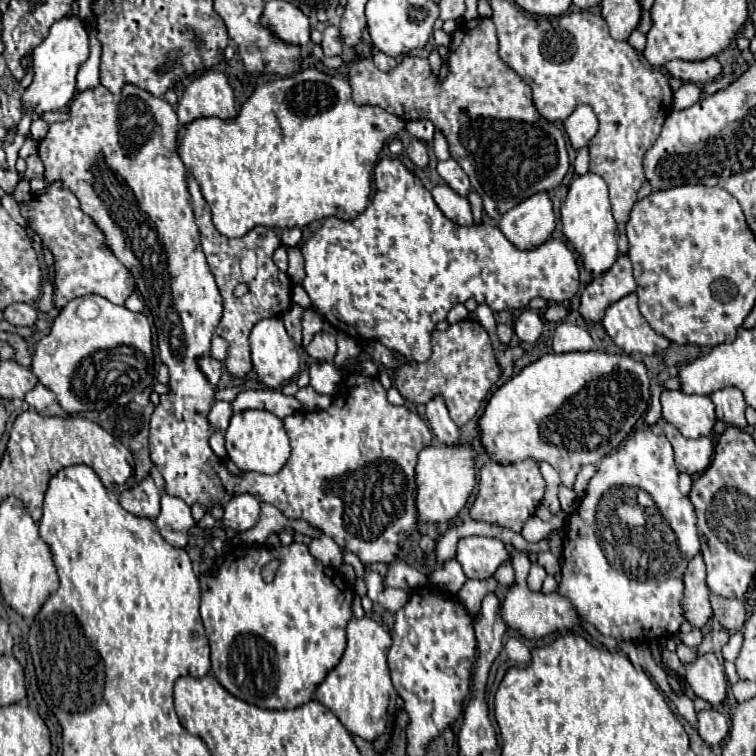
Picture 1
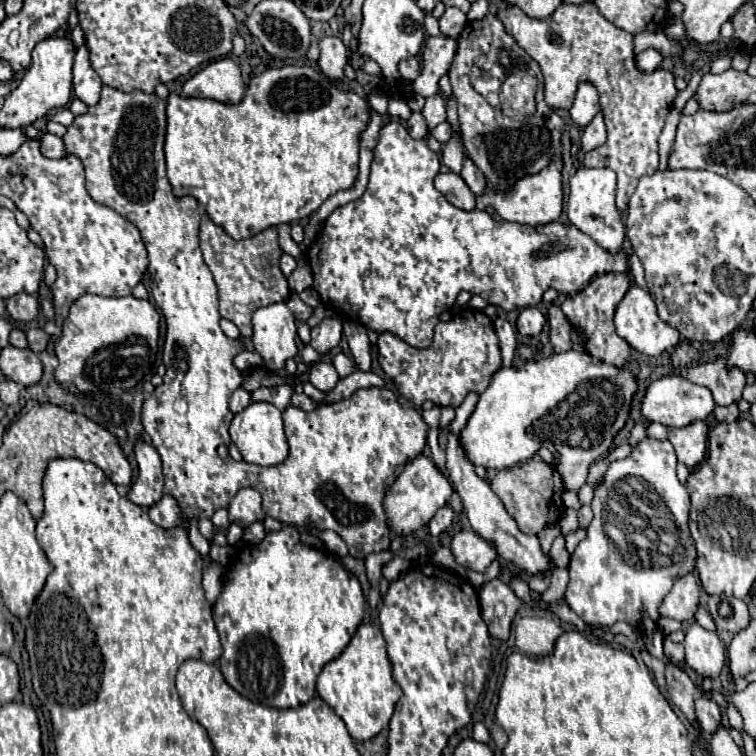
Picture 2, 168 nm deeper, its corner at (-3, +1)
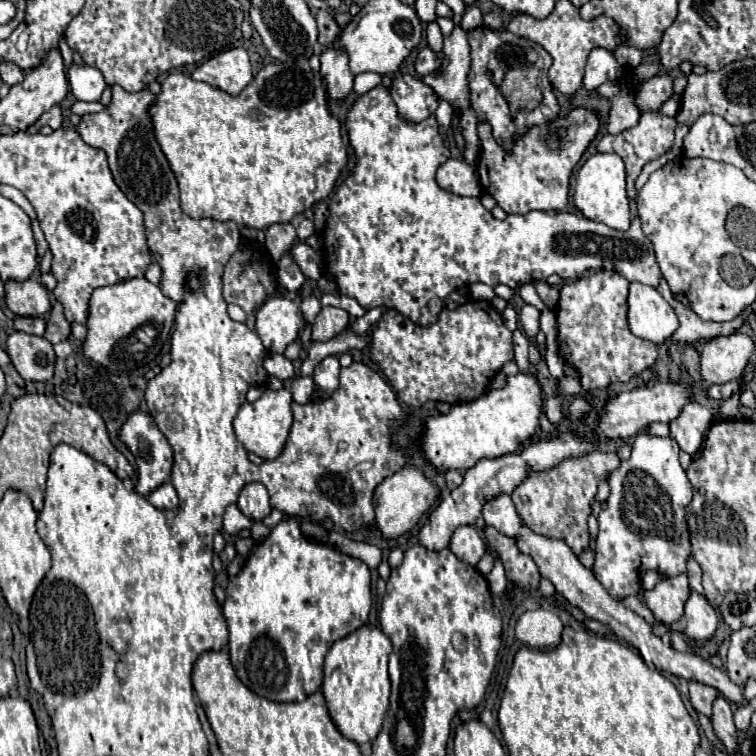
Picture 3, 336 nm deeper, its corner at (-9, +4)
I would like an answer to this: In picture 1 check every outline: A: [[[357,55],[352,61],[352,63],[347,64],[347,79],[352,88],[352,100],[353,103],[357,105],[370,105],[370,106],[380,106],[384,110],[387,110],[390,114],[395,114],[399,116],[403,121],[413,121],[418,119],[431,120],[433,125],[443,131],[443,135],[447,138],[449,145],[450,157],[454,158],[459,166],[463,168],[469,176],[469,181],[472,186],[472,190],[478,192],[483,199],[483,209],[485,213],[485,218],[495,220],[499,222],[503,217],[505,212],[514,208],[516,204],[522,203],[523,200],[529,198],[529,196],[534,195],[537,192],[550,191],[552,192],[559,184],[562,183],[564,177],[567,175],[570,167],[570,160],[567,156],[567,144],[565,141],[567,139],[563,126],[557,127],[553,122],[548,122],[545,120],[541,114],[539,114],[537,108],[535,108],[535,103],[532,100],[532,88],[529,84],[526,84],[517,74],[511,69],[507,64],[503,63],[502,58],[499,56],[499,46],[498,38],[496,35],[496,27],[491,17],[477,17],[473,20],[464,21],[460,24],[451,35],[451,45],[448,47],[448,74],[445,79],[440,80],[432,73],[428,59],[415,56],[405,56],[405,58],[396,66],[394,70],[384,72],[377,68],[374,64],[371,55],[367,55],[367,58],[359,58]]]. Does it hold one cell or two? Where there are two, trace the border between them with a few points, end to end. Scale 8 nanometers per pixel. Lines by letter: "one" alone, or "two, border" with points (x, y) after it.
A: one

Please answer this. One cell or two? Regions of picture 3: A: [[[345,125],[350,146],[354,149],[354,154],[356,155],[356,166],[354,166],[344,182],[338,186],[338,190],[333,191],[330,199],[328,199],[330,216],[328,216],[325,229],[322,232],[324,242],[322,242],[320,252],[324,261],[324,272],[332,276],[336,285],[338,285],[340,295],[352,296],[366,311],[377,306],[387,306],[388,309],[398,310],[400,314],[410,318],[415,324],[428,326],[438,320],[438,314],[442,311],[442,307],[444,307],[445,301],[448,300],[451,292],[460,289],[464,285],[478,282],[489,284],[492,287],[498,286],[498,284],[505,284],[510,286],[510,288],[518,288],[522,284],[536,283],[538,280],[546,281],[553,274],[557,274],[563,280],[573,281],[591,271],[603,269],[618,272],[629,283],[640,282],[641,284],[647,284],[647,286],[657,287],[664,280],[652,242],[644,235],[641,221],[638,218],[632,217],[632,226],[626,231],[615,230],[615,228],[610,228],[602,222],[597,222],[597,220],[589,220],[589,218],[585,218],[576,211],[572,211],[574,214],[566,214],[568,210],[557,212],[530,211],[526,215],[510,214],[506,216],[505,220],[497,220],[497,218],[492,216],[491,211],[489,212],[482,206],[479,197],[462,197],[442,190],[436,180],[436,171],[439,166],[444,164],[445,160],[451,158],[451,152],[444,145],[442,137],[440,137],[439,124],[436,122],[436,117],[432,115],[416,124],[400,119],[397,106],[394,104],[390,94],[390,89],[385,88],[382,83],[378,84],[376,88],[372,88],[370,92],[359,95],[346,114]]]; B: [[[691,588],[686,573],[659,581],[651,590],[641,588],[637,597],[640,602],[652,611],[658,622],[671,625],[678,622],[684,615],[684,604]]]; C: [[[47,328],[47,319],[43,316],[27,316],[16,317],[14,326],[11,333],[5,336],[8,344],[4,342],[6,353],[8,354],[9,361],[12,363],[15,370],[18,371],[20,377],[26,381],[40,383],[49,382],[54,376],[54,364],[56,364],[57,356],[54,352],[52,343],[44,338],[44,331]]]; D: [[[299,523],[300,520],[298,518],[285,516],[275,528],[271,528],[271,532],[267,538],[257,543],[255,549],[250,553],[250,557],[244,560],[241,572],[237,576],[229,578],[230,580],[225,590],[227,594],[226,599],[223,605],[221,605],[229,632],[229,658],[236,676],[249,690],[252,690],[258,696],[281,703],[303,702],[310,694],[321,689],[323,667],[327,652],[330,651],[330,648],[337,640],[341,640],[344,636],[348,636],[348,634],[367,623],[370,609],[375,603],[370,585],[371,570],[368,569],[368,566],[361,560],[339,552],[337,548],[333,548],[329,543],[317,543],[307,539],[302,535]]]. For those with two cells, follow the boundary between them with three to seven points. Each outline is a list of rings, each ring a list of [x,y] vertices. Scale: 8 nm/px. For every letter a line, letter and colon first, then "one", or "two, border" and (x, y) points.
A: one
B: one
C: two, border (14, 330), (26, 331), (42, 336)
D: one

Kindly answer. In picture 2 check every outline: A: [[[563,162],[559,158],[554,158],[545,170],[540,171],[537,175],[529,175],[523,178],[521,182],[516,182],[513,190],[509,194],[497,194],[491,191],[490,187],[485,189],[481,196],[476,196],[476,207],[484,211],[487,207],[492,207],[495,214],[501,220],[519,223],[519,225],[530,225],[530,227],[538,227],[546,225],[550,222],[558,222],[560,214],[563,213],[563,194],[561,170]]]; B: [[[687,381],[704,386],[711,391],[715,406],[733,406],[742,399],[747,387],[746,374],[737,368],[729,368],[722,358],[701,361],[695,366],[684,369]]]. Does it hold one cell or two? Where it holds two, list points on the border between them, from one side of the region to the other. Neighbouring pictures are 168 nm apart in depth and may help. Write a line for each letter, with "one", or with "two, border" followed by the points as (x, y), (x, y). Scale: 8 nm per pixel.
A: one
B: one

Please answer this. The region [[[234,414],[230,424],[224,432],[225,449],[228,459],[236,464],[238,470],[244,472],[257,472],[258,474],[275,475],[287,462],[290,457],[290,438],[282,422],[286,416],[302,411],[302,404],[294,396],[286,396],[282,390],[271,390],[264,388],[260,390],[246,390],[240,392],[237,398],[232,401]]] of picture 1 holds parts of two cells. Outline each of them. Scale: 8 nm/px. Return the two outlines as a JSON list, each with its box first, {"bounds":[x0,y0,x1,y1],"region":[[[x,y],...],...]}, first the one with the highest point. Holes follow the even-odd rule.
[{"bounds":[232,388,302,419],"region":[[[264,388],[260,390],[246,390],[240,392],[232,401],[234,413],[243,410],[267,410],[284,419],[295,412],[302,411],[302,404],[294,396],[286,396],[282,390]]]},{"bounds":[224,409,290,474],"region":[[[249,409],[234,413],[224,432],[228,459],[244,472],[277,474],[290,457],[290,438],[284,426],[282,419],[267,410]]]}]

